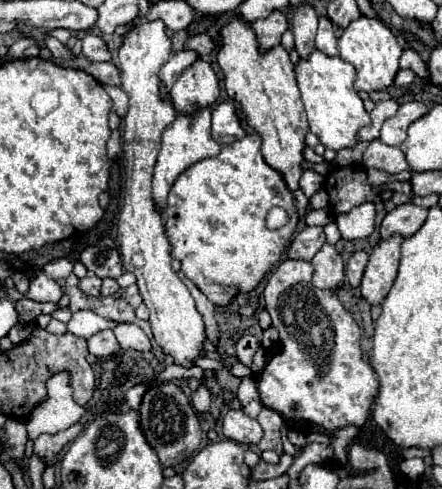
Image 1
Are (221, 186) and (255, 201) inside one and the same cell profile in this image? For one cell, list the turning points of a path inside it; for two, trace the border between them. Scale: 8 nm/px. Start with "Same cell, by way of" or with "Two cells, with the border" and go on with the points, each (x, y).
Same cell, by way of (224, 196), (236, 206), (253, 199)

